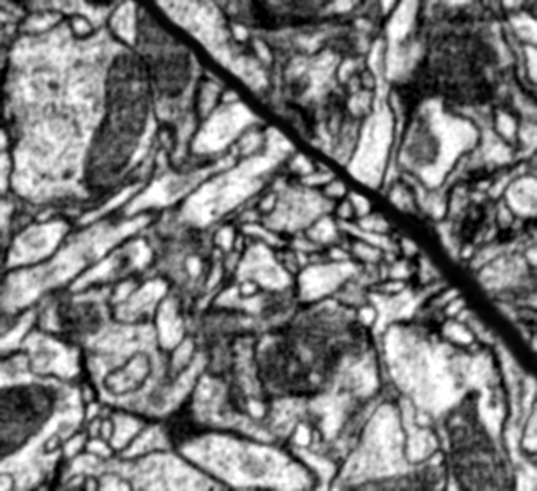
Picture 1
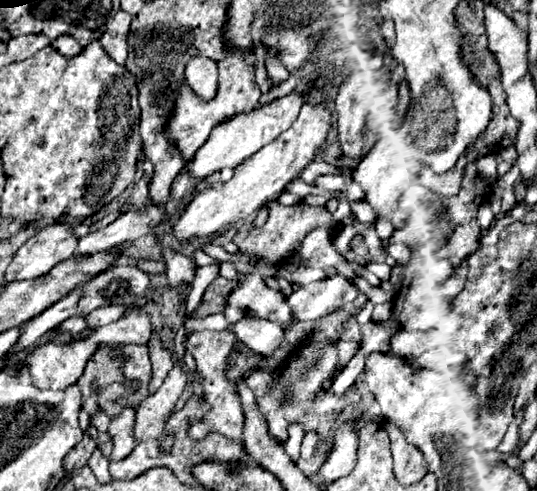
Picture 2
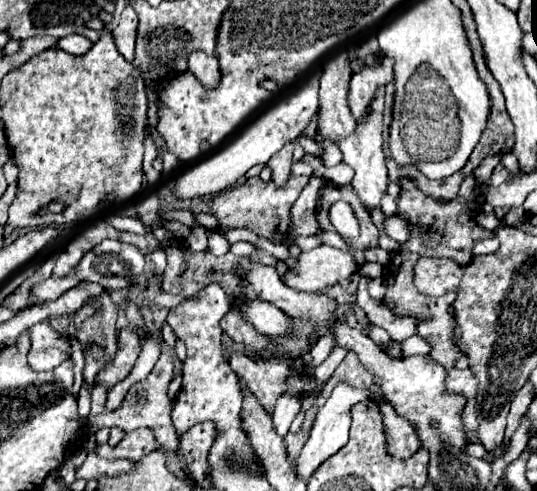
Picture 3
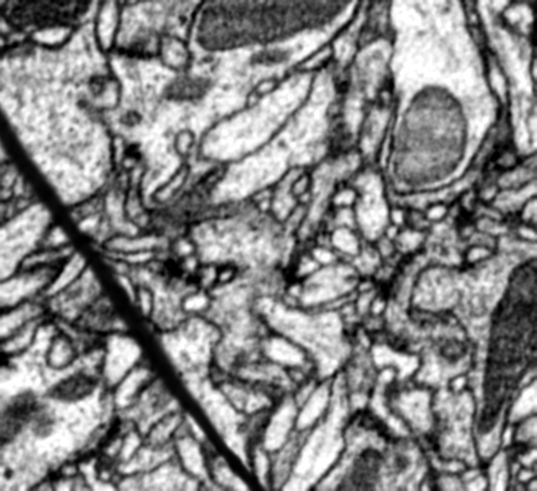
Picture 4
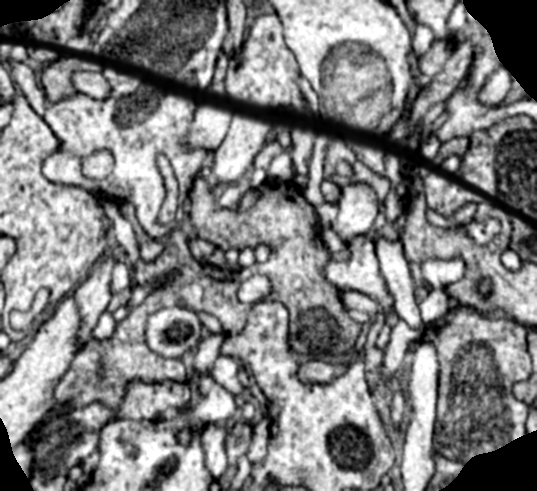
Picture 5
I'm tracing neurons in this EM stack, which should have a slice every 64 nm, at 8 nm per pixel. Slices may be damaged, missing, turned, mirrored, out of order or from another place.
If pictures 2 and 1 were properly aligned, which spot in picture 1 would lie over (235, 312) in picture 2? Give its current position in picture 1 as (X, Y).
(248, 288)

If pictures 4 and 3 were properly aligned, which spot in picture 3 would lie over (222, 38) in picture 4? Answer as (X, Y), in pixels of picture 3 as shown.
(242, 45)

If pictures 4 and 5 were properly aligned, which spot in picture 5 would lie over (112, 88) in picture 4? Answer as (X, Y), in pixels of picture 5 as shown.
(70, 144)

